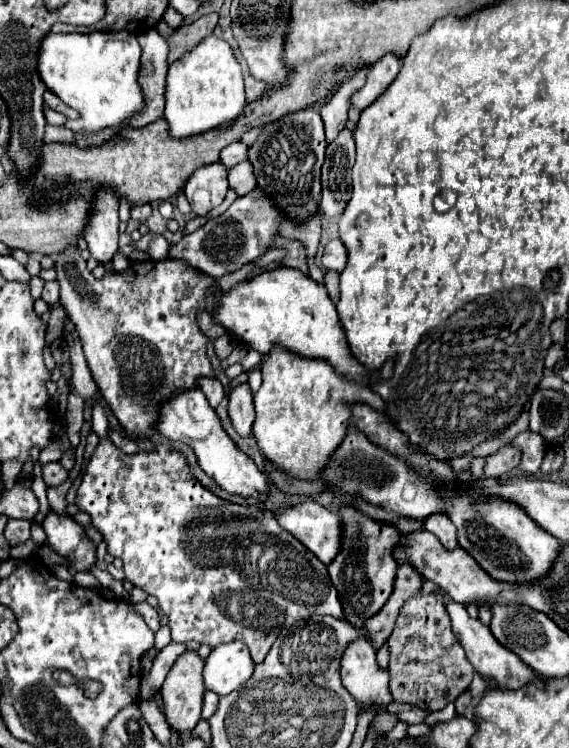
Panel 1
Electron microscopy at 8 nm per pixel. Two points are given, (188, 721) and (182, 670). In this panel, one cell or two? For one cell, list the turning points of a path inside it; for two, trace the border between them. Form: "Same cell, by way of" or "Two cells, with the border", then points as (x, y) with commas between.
Same cell, by way of (196, 712), (191, 675)

